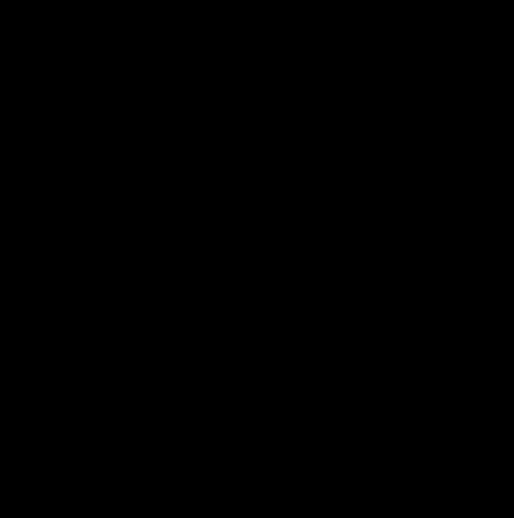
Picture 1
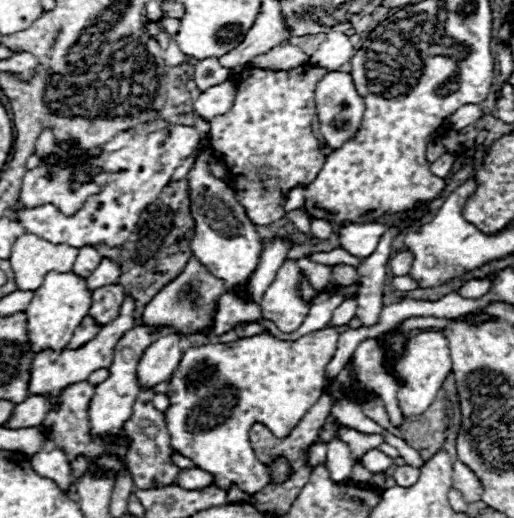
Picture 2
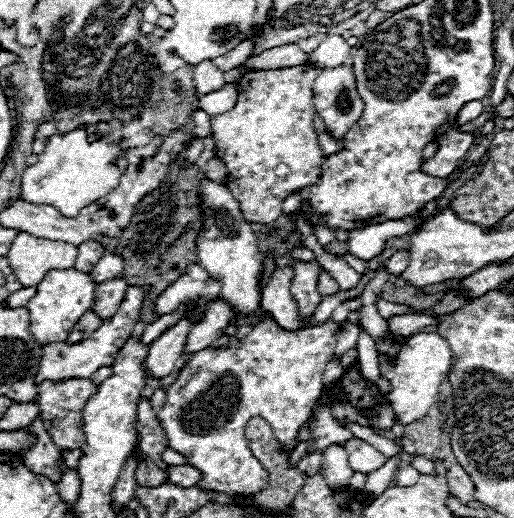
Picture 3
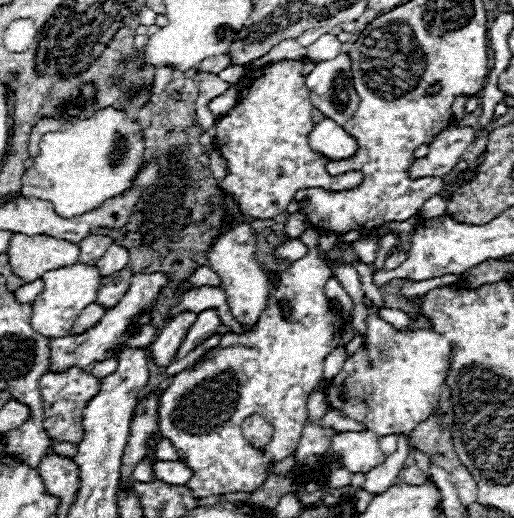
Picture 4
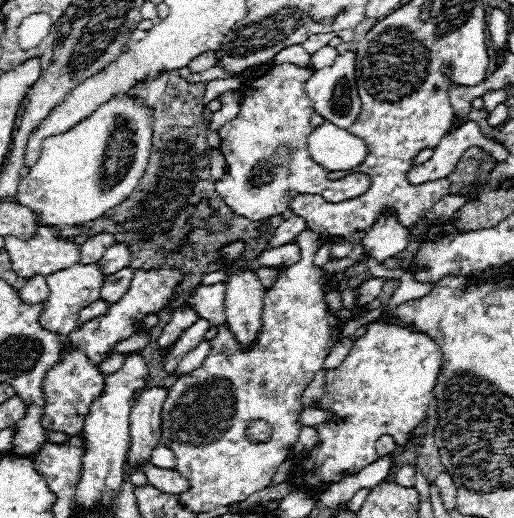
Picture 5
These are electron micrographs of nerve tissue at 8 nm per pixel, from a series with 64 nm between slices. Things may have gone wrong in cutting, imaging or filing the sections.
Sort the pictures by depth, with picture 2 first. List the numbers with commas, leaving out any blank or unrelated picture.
2, 3, 4, 5

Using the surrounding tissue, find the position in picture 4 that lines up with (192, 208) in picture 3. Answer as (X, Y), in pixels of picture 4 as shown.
(197, 208)

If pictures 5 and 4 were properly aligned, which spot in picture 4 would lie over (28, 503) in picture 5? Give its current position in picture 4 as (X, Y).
(23, 509)

